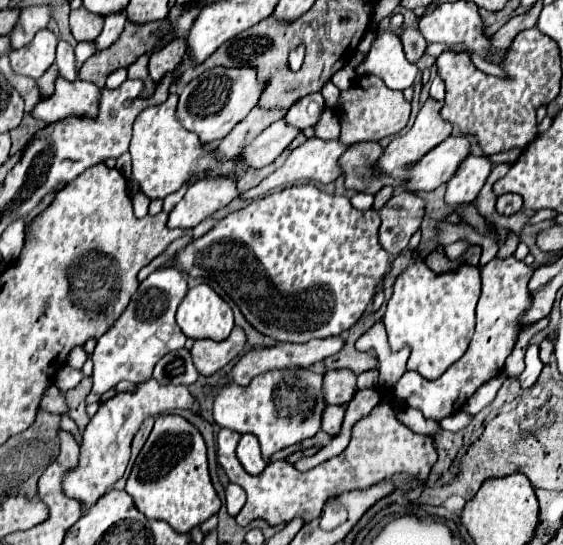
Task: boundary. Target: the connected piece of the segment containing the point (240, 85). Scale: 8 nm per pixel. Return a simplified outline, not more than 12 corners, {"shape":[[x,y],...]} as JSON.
{"shape":[[215,67],[185,85],[177,117],[203,143],[257,105],[253,67]]}

